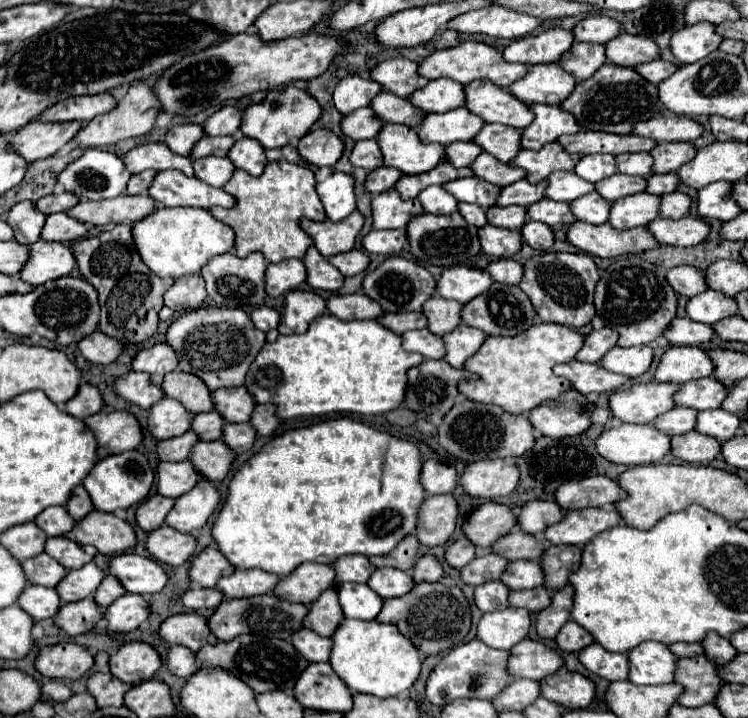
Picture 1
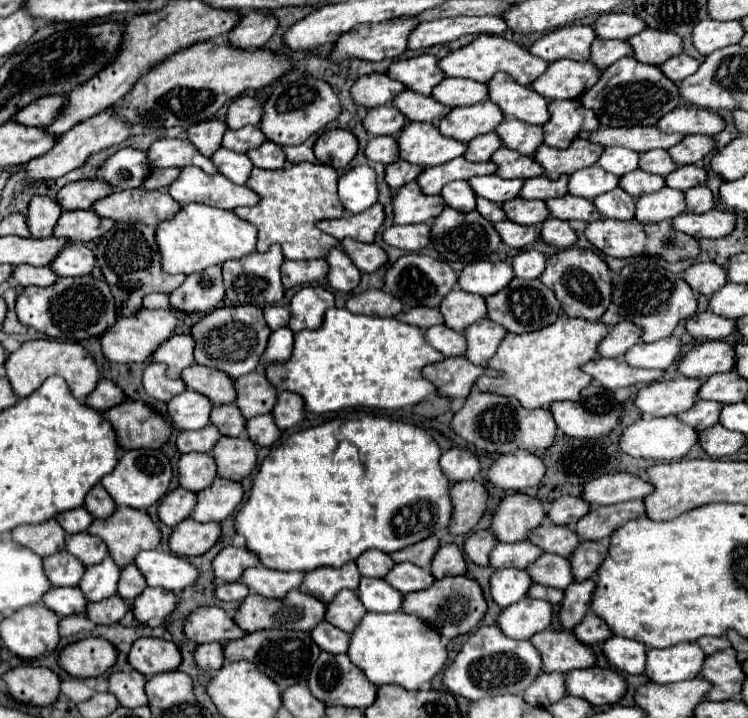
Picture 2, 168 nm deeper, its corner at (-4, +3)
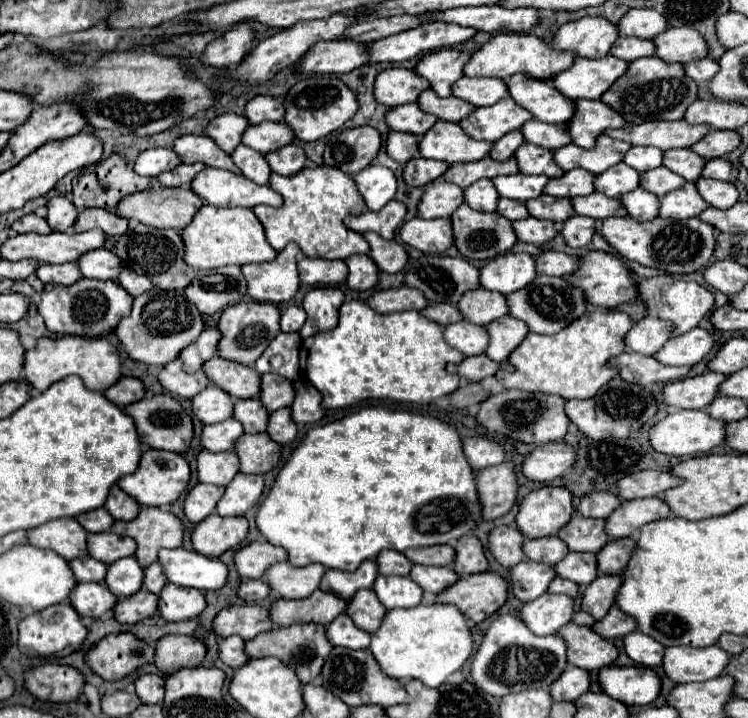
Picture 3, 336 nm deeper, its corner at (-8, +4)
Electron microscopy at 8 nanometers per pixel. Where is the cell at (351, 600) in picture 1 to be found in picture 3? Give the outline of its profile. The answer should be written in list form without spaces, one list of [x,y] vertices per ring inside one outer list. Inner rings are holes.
[[[379,575],[375,579],[373,591],[387,609],[415,607],[421,603],[423,593],[423,589],[409,577],[385,577],[385,575]]]

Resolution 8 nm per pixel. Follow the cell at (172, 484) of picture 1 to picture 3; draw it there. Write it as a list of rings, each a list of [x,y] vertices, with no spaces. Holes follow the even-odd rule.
[[[201,451],[197,455],[199,483],[211,483],[211,485],[225,487],[235,477],[237,471],[239,471],[239,459],[233,451],[223,451],[223,453]]]

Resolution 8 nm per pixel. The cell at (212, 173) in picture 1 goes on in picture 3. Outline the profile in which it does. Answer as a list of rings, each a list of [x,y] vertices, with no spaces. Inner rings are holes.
[[[239,145],[233,153],[231,153],[233,163],[241,169],[241,175],[255,181],[257,185],[267,185],[269,175],[271,175],[271,167],[267,165],[265,157],[245,145]]]

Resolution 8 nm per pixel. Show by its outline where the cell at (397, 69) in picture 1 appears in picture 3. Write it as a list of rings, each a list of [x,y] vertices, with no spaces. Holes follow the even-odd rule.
[[[455,49],[433,51],[419,59],[415,65],[415,73],[431,83],[431,89],[439,93],[439,97],[451,95],[451,85],[463,75],[463,65],[469,61],[469,53]]]

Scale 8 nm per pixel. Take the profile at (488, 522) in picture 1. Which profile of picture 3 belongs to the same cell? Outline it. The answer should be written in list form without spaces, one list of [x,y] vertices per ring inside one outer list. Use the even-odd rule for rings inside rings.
[[[541,487],[531,491],[519,505],[515,525],[525,537],[555,535],[575,513],[571,501],[571,493],[563,487]]]

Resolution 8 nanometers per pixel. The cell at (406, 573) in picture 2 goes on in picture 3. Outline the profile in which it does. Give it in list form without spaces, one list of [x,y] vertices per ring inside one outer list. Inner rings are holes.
[[[413,565],[409,579],[415,581],[423,591],[427,593],[439,593],[453,585],[459,577],[451,567],[425,567],[425,565]]]

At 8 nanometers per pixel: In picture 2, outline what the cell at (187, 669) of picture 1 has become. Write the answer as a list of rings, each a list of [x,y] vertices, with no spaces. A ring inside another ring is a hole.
[[[221,642],[199,644],[197,646],[197,652],[195,652],[195,662],[203,670],[219,670],[225,664],[223,644]]]

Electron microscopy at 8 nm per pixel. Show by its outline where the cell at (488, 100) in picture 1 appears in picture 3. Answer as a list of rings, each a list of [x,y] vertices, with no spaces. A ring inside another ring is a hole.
[[[517,73],[517,75],[509,77],[507,89],[517,105],[521,105],[529,113],[533,113],[533,117],[543,123],[567,123],[567,117],[571,117],[571,99],[563,97],[549,81],[537,81],[527,75]]]

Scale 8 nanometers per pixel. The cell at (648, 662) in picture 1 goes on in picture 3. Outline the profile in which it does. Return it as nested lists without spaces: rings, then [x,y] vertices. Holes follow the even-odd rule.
[[[677,645],[665,649],[663,669],[665,675],[675,683],[709,681],[723,675],[729,659],[731,655],[723,653],[723,649],[719,649],[717,645],[706,648]]]

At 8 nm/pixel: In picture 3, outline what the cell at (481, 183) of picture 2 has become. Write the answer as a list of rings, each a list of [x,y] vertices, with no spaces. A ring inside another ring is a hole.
[[[521,173],[493,179],[493,185],[499,197],[507,197],[515,201],[527,201],[527,199],[539,197],[545,183],[547,183],[547,177],[543,175],[521,175]]]

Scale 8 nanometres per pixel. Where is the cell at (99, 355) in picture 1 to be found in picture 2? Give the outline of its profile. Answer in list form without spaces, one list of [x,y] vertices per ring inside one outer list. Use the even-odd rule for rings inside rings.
[[[141,308],[135,312],[135,316],[121,316],[117,318],[115,326],[111,326],[101,336],[101,348],[107,360],[111,362],[145,362],[153,356],[153,352],[175,334],[179,324],[179,318],[171,308],[167,310],[151,310]]]

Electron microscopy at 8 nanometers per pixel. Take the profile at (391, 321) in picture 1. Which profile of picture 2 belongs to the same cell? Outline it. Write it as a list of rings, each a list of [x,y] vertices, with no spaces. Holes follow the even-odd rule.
[[[417,306],[417,308],[411,308],[411,310],[405,310],[397,316],[401,322],[407,322],[407,324],[413,324],[413,326],[419,326],[423,330],[427,330],[429,326],[435,326],[435,324],[443,324],[443,314],[439,312],[439,308],[429,308],[429,306]]]

